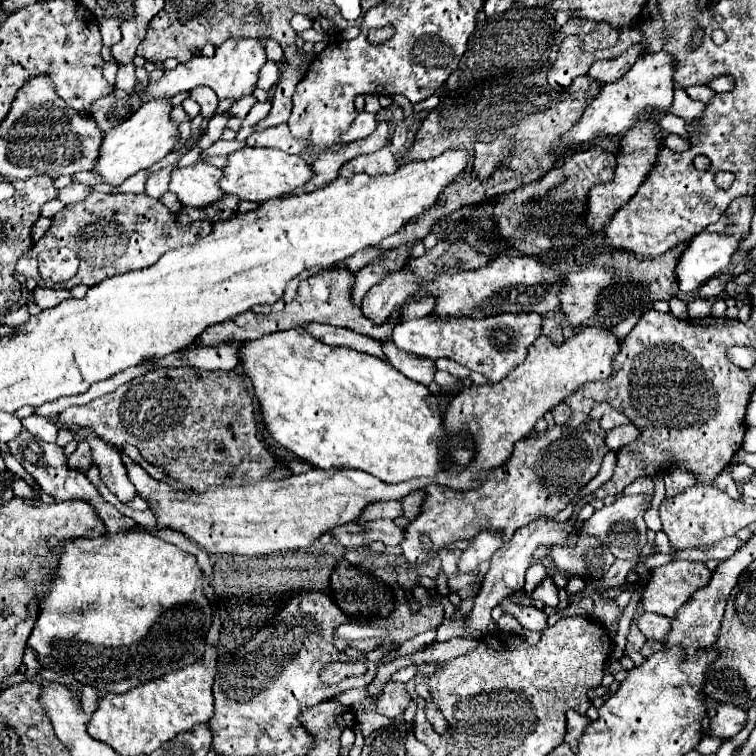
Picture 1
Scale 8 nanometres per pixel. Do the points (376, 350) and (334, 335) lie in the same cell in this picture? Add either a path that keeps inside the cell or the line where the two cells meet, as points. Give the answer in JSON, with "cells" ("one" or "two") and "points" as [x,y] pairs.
{"cells":"one","points":[[355,340]]}

